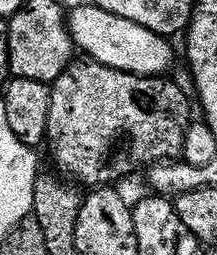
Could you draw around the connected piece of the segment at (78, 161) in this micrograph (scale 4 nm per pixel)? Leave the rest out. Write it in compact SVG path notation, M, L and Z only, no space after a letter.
M78 58L50 85L44 140L47 145L50 143L51 158L71 176L66 175L71 181L79 185L86 184L85 186L106 186L111 182L118 182L114 180L136 171L138 167L141 169L159 160L177 157L182 151L186 126L192 120L190 111L192 105L176 83L165 75L141 76L104 66L89 58Z

